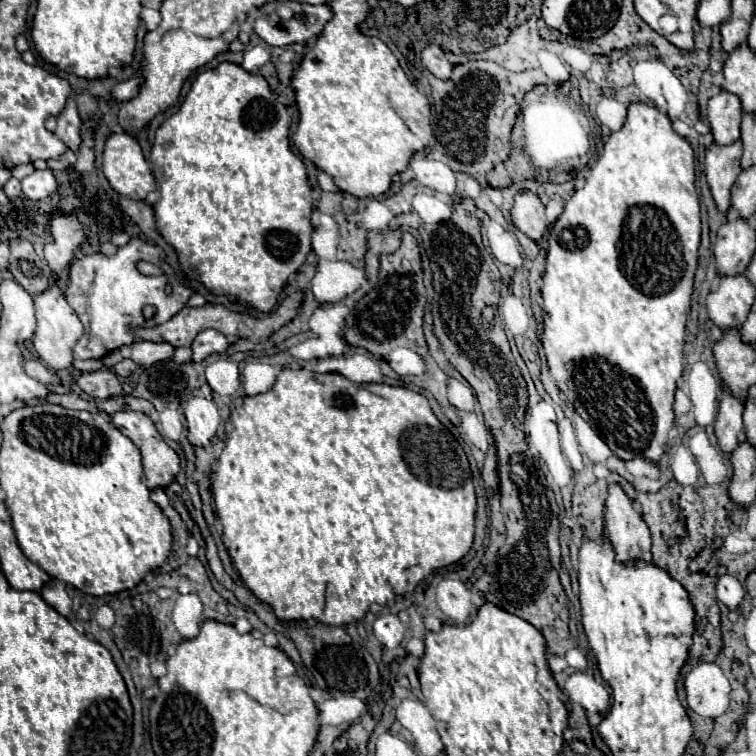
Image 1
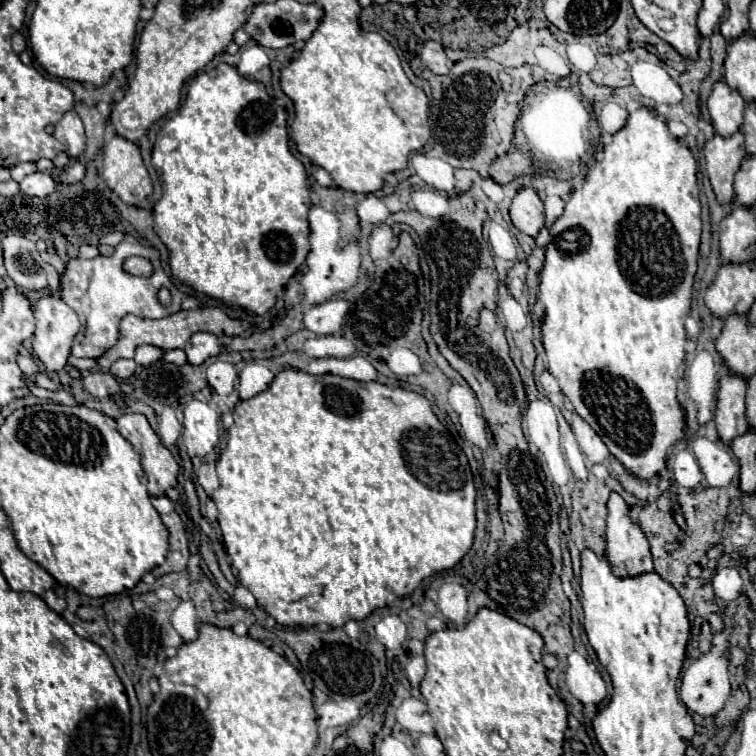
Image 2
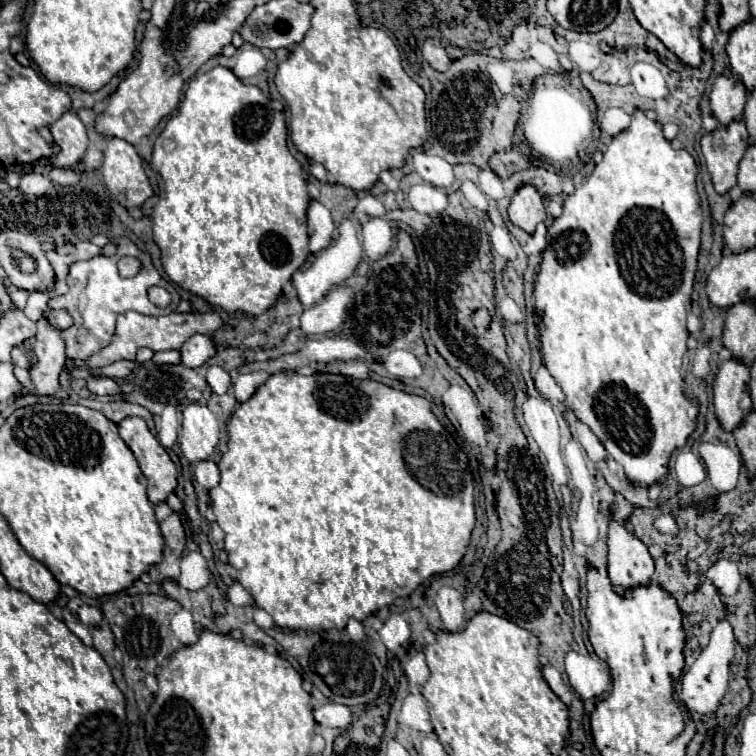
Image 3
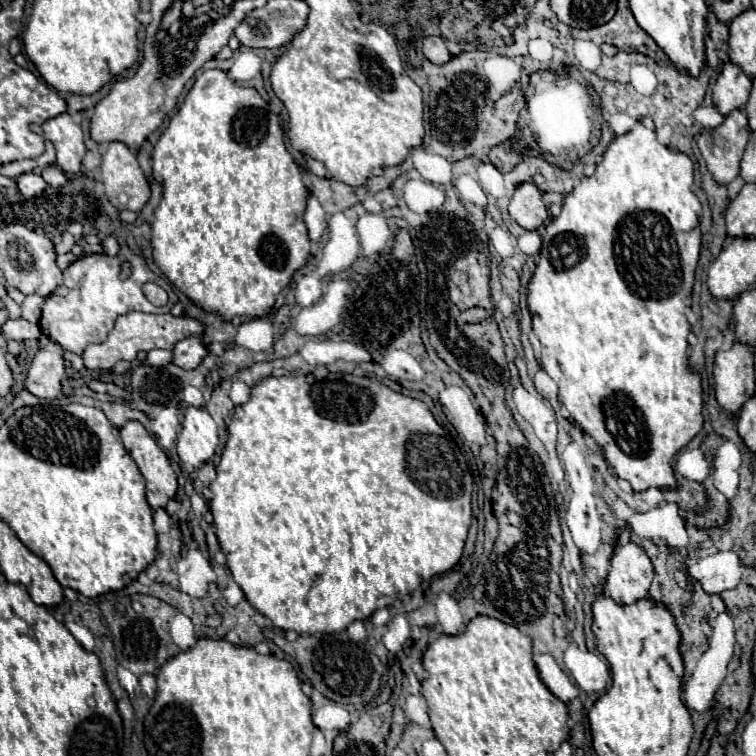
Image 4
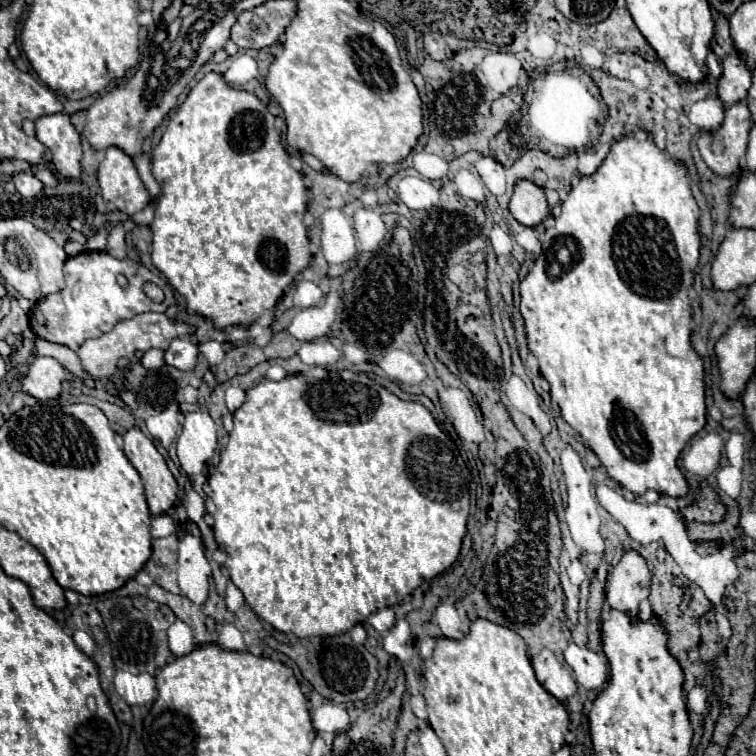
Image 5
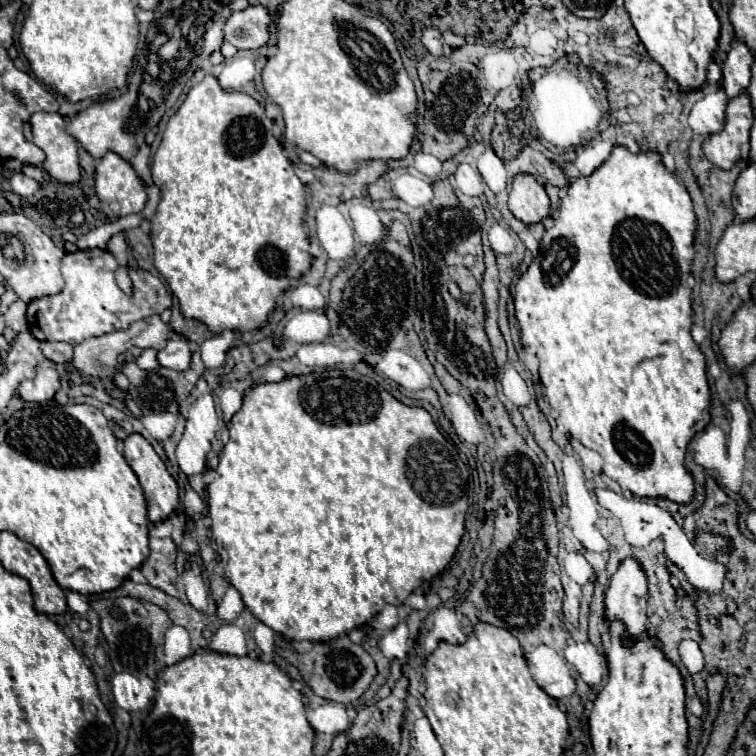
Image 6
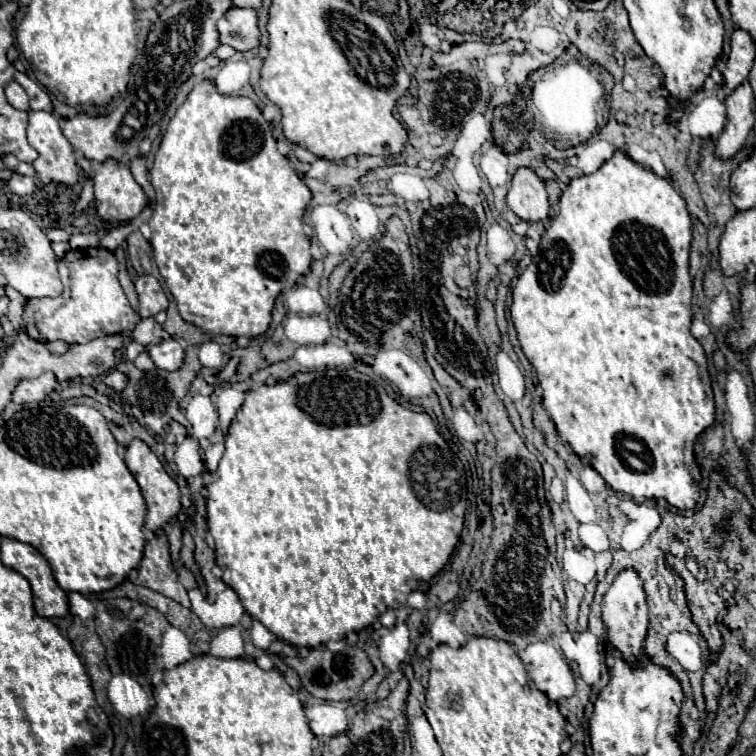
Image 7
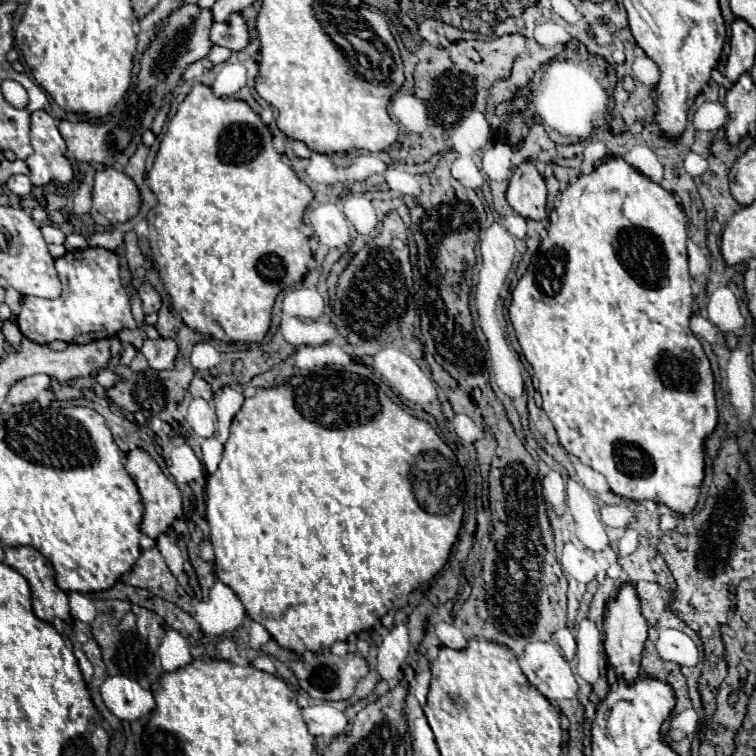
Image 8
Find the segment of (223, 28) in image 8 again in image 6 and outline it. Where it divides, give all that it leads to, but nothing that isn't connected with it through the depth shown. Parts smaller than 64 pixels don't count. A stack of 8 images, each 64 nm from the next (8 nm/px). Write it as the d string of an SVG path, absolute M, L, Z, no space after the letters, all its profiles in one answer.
M264 6L232 12L224 24L224 40L238 50L256 50L268 42L270 20L272 18Z

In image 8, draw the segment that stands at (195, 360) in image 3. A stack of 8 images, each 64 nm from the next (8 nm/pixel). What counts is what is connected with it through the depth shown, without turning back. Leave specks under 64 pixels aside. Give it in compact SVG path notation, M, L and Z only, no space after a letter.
M158 338L158 340L144 340L140 350L148 360L152 370L166 370L174 366L174 358L178 354L178 344L172 338Z

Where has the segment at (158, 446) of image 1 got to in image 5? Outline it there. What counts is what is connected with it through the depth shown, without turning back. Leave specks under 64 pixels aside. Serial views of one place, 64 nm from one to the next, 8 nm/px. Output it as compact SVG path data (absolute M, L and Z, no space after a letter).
M132 428L124 434L124 454L138 470L144 482L150 514L152 516L166 514L176 502L178 484L172 472L168 470L166 460L156 450L154 442L148 436L144 436L140 428Z

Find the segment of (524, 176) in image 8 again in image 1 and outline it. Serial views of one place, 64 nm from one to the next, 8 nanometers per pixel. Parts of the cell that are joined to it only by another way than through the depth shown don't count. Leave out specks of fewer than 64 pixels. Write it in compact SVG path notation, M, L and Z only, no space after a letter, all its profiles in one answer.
M524 190L516 194L514 206L512 206L512 222L520 232L530 236L532 240L540 240L544 236L548 228L548 222L544 216L544 204L534 192Z

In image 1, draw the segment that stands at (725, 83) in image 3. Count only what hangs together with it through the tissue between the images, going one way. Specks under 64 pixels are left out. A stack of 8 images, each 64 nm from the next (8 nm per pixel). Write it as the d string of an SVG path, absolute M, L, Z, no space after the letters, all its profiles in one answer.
M720 90L708 100L708 122L714 134L714 142L730 144L738 140L742 122L740 100L734 94Z

